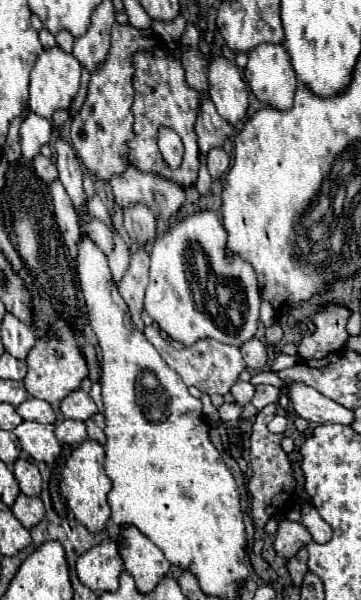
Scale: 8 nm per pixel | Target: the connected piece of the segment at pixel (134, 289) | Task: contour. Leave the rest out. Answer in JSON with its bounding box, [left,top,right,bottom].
[118,248,150,330]

